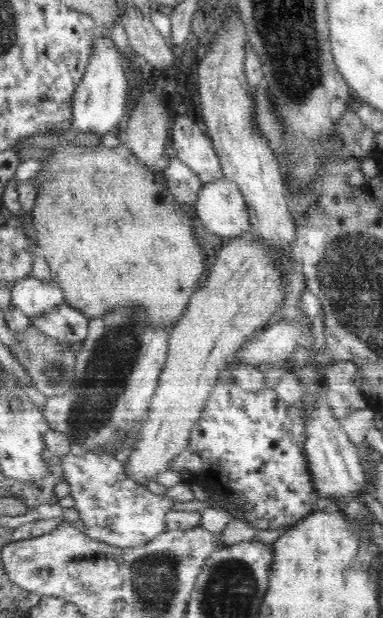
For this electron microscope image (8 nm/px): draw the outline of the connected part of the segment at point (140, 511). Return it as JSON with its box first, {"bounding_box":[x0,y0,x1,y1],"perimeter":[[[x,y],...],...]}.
{"bounding_box":[60,451,176,548],"perimeter":[[[85,451],[82,456],[71,453],[60,458],[63,475],[74,498],[74,517],[86,526],[84,534],[118,548],[142,546],[168,531],[166,514],[176,502],[166,495],[152,494],[147,487],[124,475],[123,464],[109,451]]]}

